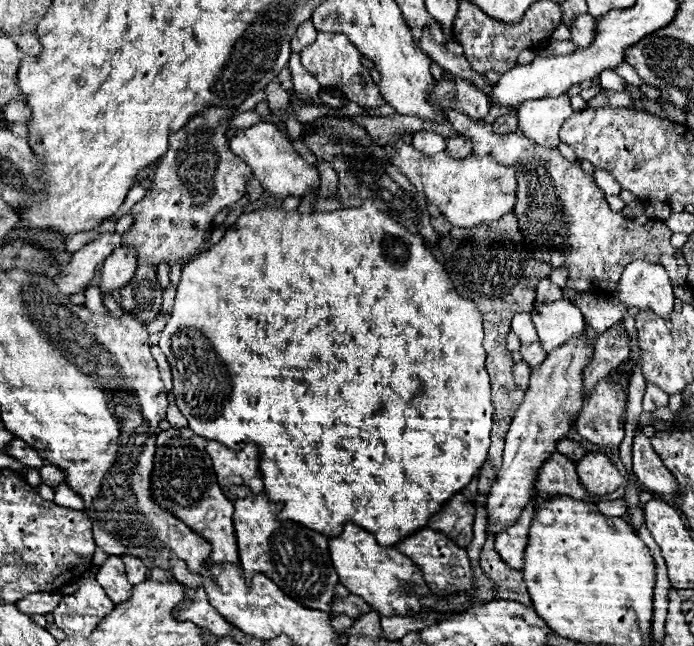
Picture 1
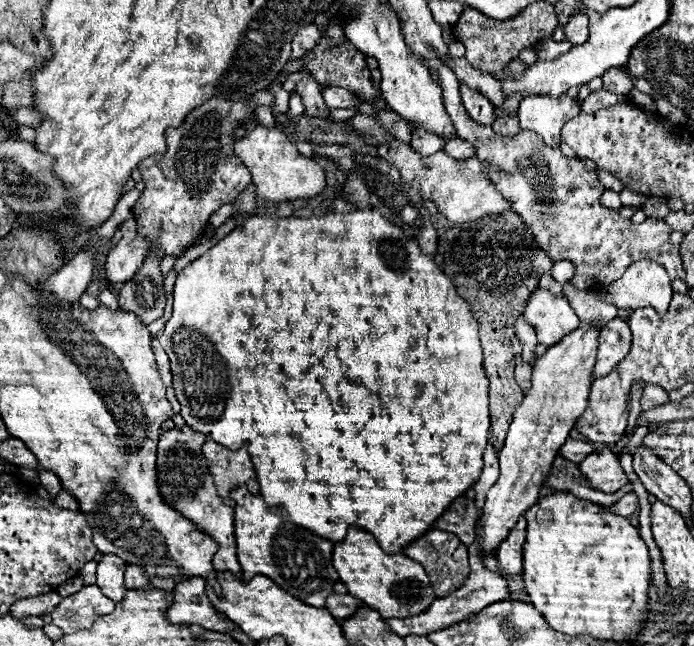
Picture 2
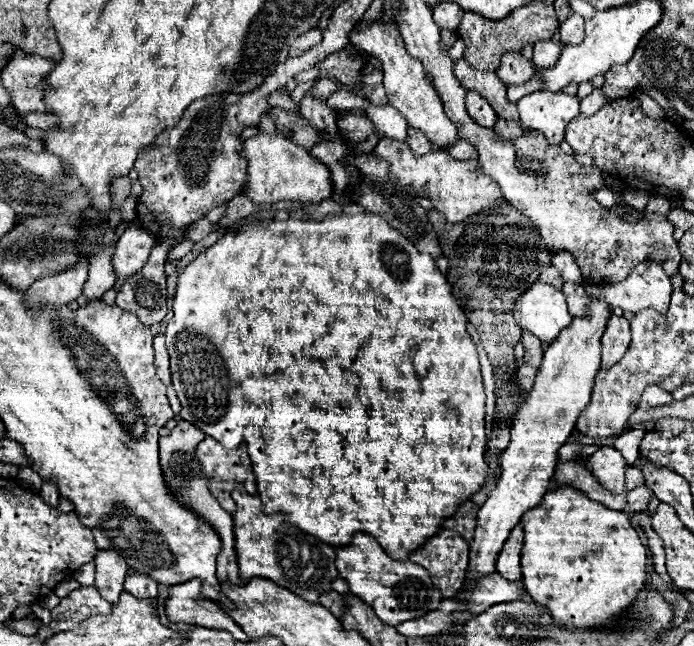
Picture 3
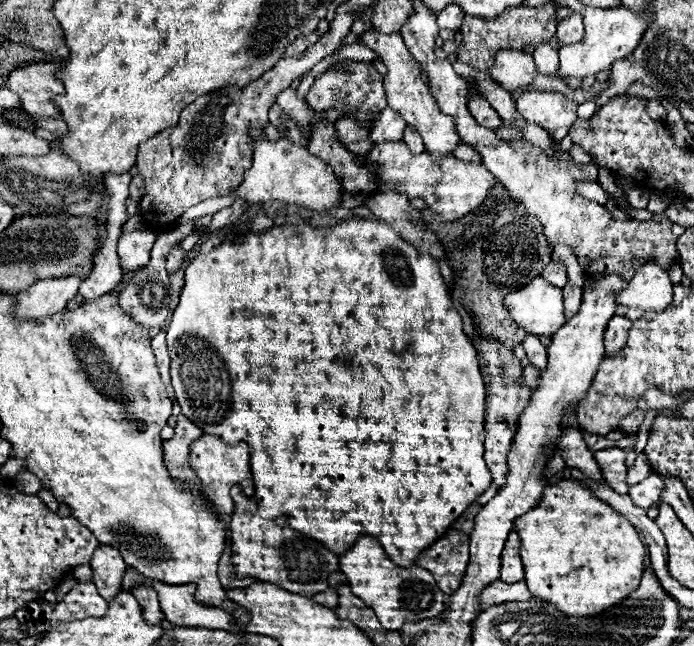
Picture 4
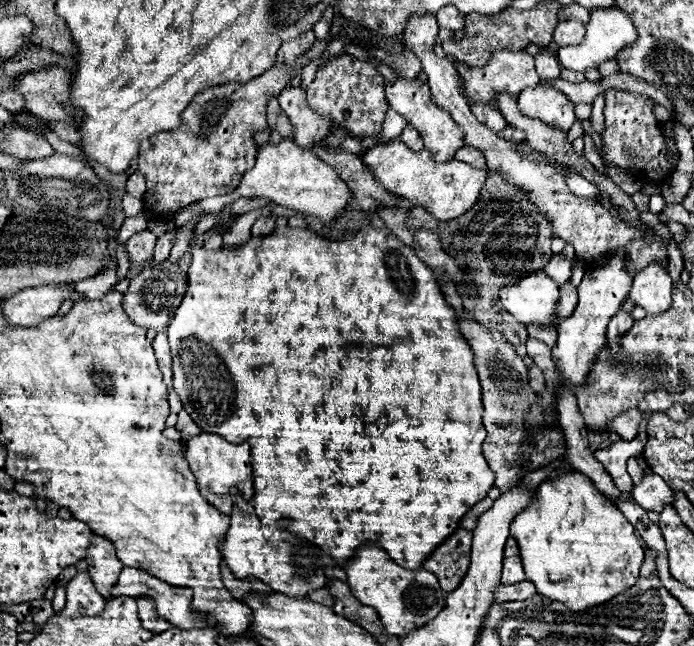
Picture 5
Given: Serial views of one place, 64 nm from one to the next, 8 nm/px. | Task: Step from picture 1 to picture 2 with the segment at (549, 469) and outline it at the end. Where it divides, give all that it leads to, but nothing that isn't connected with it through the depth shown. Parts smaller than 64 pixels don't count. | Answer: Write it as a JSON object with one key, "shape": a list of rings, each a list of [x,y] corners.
{"shape":[[[556,456],[556,460],[550,466],[550,472],[546,476],[546,486],[552,492],[570,492],[576,498],[584,498],[584,500],[604,504],[604,506],[610,506],[610,504],[618,502],[624,494],[633,491],[632,483],[628,481],[618,494],[604,494],[604,492],[592,490],[582,474],[580,474],[580,482],[578,482],[578,474],[580,474],[578,464],[572,464],[570,460],[566,460],[562,456]]]}

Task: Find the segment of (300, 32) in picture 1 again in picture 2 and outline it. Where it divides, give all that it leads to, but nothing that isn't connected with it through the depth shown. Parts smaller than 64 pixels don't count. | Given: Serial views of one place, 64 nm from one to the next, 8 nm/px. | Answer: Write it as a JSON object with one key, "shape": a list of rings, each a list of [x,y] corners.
{"shape":[[[316,24],[300,28],[300,32],[292,38],[292,58],[302,58],[314,44],[318,44],[322,32],[316,28]]]}

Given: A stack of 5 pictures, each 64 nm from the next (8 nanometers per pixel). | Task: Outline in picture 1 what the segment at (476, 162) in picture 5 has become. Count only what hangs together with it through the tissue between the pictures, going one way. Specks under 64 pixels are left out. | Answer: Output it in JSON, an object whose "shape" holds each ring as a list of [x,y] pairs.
{"shape":[[[450,138],[448,140],[448,146],[446,146],[446,152],[452,156],[452,158],[468,158],[472,156],[472,142],[468,138]]]}

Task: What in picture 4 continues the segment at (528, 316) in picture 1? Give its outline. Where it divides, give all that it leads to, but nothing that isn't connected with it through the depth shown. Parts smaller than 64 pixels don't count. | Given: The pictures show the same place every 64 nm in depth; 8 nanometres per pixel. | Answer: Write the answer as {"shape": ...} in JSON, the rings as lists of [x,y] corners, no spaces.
{"shape":[[[526,334],[522,346],[526,350],[526,358],[530,360],[530,364],[540,368],[540,370],[544,370],[546,368],[546,346],[538,340],[538,336]]]}

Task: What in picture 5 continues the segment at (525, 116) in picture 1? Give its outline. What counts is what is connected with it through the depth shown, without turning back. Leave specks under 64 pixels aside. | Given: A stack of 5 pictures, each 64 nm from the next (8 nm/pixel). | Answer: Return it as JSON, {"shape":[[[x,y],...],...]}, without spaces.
{"shape":[[[536,86],[526,88],[518,96],[518,108],[528,118],[538,118],[544,124],[552,124],[562,132],[568,132],[576,122],[574,104],[556,88]]]}

